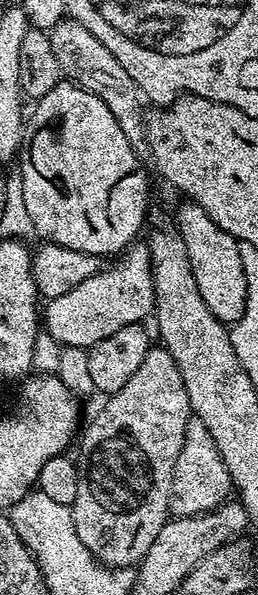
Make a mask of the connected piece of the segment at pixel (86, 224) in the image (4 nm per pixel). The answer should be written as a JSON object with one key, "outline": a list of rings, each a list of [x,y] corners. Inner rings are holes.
{"outline":[[[56,84],[50,94],[39,97],[35,104],[36,109],[30,112],[26,124],[26,150],[18,156],[20,196],[33,230],[41,236],[41,241],[66,246],[88,256],[107,258],[123,253],[139,237],[136,235],[140,227],[143,229],[146,224],[150,199],[145,165],[136,156],[102,98],[79,85]]]}

